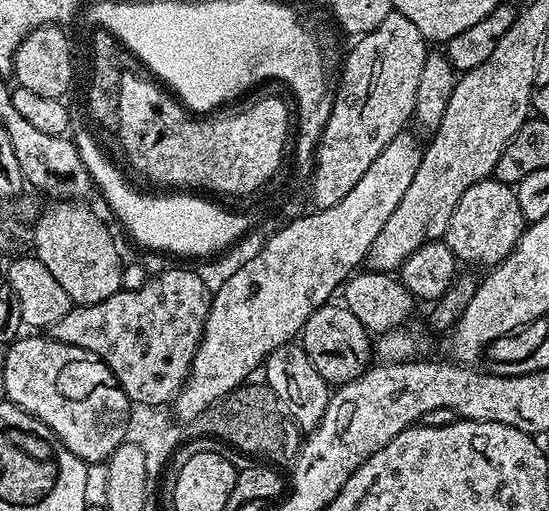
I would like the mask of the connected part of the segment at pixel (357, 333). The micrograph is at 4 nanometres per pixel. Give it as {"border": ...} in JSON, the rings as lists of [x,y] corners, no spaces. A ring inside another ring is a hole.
{"border":[[[329,304],[318,308],[314,316],[306,320],[302,331],[302,345],[306,356],[310,356],[310,364],[318,368],[318,376],[322,376],[330,384],[354,380],[369,369],[373,361],[371,358],[374,358],[373,335],[362,324],[362,320],[358,320],[358,316],[354,316],[354,312],[350,312],[343,304]]]}

